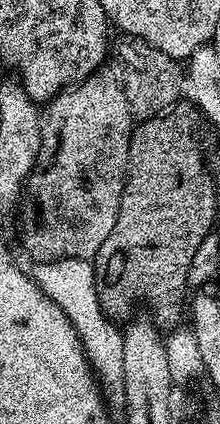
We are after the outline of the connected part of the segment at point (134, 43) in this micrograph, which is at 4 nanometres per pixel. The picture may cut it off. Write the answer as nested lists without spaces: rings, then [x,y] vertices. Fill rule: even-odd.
[[[120,35],[113,46],[115,65],[123,78],[124,96],[128,110],[136,121],[145,121],[164,114],[180,101],[184,91],[184,71],[178,59],[160,52],[139,37]]]

